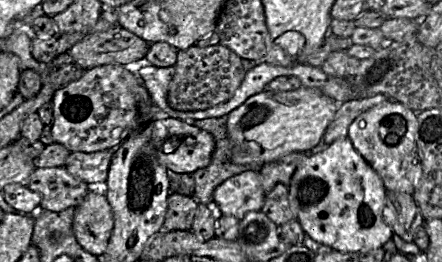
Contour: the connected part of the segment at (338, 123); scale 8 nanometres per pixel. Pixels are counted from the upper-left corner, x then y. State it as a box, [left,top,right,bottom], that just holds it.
[307,94,390,154]

